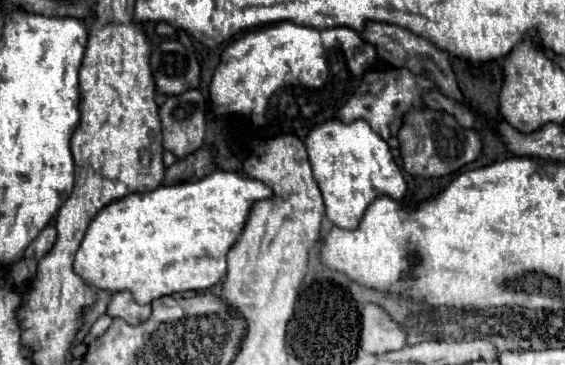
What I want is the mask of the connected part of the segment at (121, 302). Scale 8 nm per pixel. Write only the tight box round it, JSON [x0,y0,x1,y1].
[106,292,150,324]

